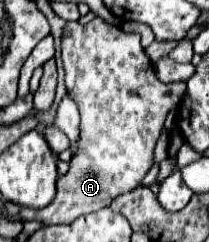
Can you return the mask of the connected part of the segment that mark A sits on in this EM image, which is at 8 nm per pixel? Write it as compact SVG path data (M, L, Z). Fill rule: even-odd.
M100 17L92 19L88 25L80 25L78 21L66 23L62 33L62 61L66 69L66 91L80 111L82 137L80 137L78 153L70 161L70 171L58 179L58 193L54 201L44 209L24 207L20 211L20 217L24 221L34 219L34 221L42 221L44 225L72 223L76 217L108 207L112 199L138 187L144 175L148 173L148 169L152 167L154 147L162 133L166 115L174 105L180 103L186 91L186 83L182 81L162 83L156 77L156 71L140 45L138 33L124 33L120 27L114 27Z

